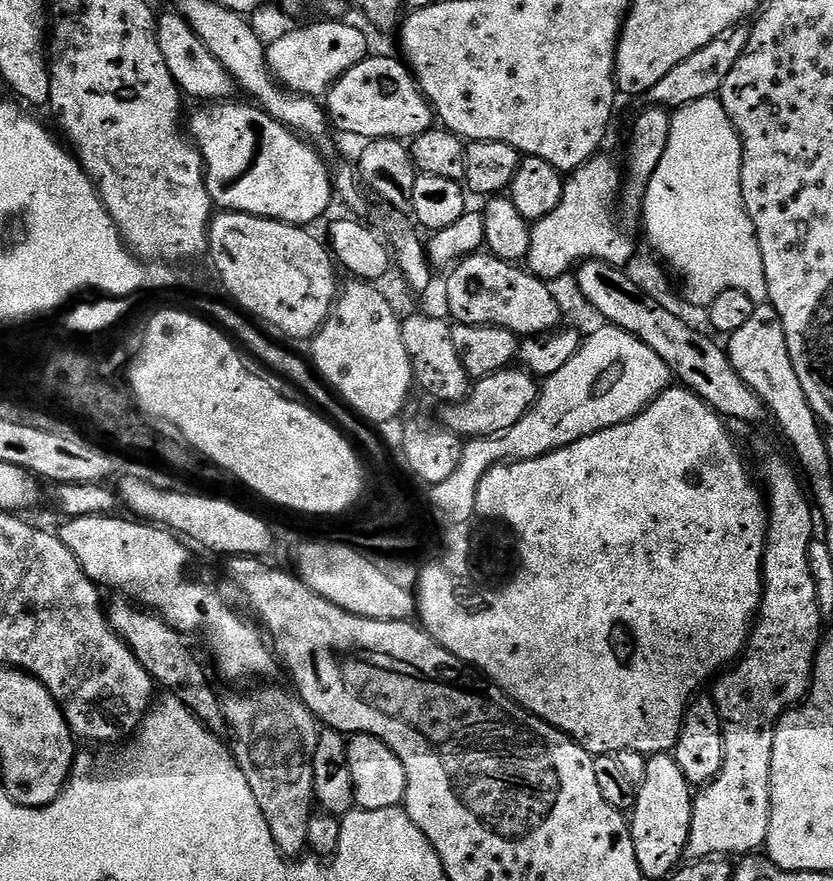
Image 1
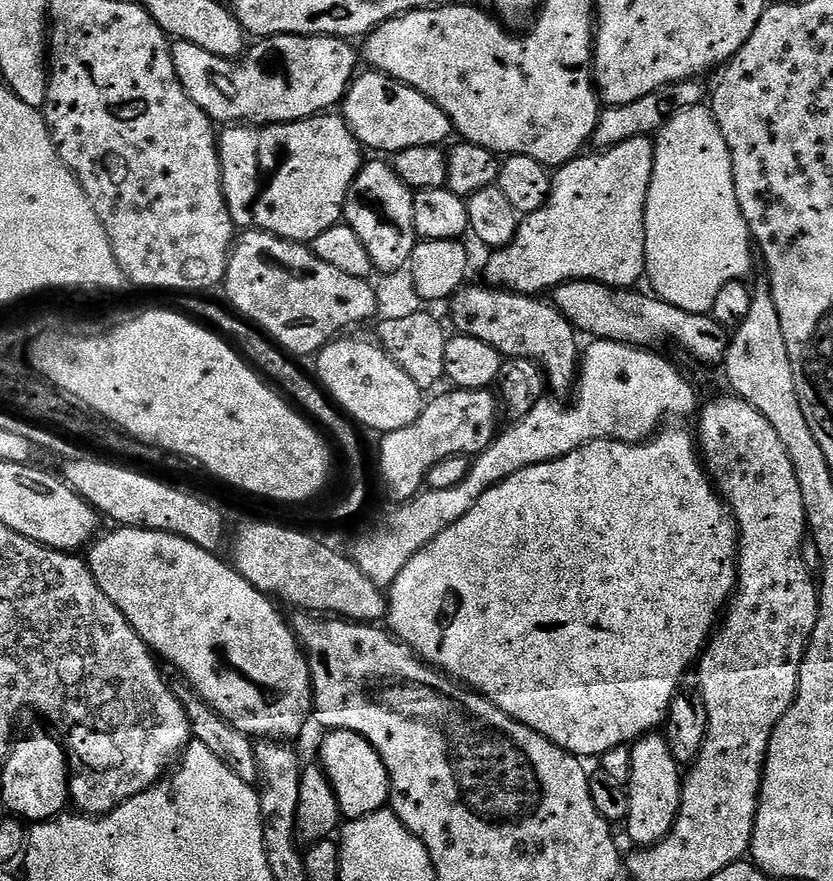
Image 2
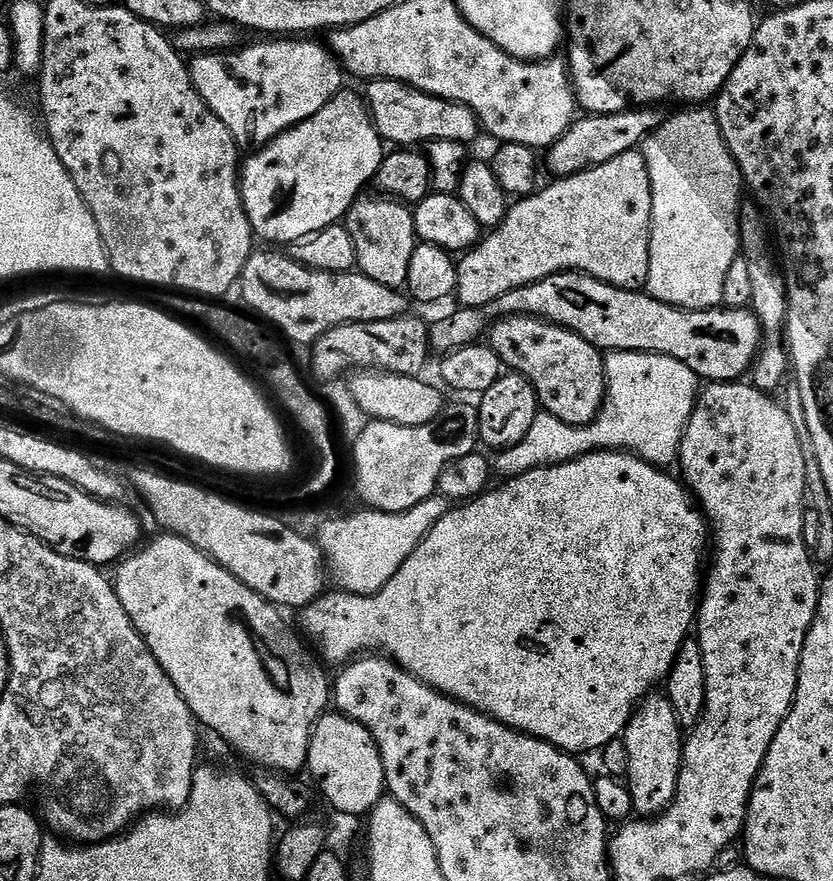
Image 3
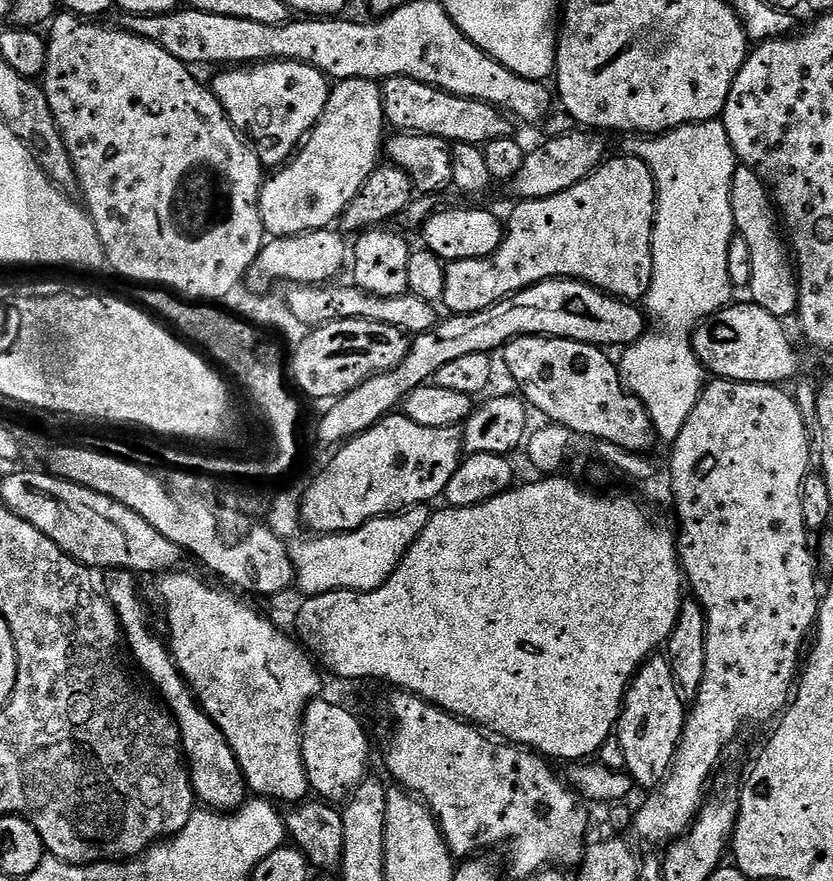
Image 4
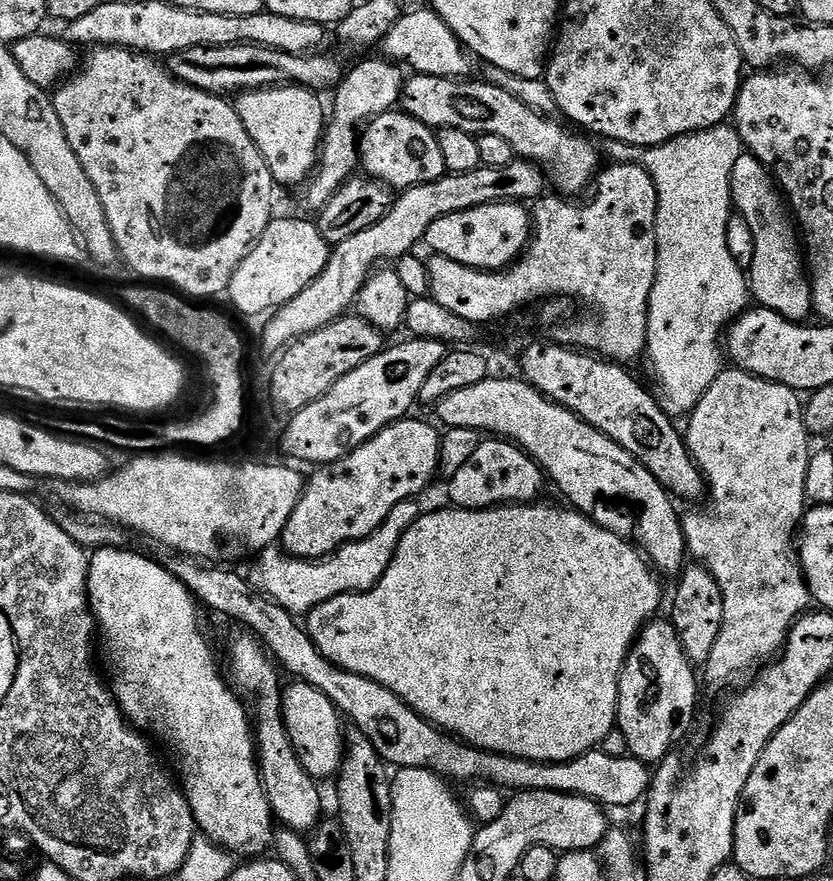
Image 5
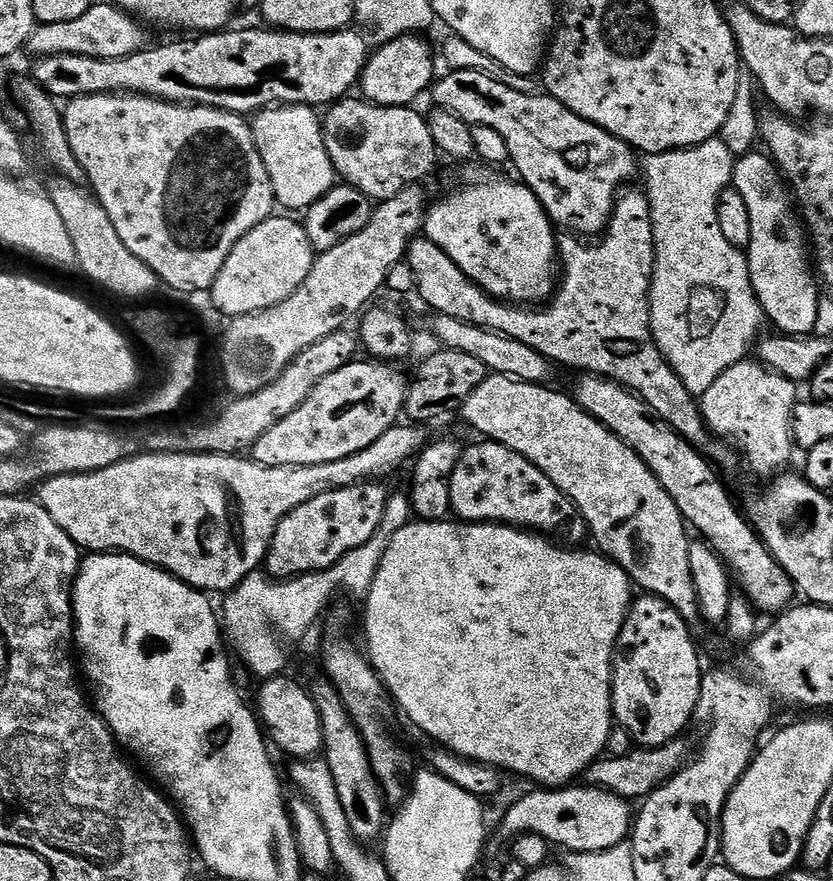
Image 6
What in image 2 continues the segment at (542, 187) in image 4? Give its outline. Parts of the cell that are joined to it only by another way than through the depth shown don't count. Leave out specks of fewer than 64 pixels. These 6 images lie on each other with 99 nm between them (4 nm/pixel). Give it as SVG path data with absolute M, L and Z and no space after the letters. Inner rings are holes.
M700 78L683 80L662 86L658 90L650 90L646 98L638 98L638 102L626 102L625 104L613 104L605 107L598 118L598 126L594 130L591 143L597 149L607 150L626 142L630 138L639 136L652 136L659 133L674 114L682 114L682 110L701 107L709 95L710 88L704 85L705 81Z

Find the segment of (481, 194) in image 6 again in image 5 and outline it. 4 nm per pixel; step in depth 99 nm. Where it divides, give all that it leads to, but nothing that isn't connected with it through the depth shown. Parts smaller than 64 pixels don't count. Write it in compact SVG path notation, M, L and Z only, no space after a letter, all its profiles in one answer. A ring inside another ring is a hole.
M523 203L487 204L438 218L428 228L423 243L429 244L435 255L448 256L462 266L478 268L481 272L499 272L515 264L532 239L532 218L529 209L524 208L527 207Z

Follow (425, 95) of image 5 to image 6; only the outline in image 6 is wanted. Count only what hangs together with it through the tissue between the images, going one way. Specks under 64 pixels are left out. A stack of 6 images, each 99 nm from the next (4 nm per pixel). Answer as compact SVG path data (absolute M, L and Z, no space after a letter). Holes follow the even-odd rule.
M464 69L461 72L449 71L447 75L444 77L441 75L431 89L430 96L436 99L435 107L453 112L467 124L473 126L481 124L490 126L490 130L498 130L498 134L506 138L508 159L511 167L516 167L515 175L538 198L553 225L581 238L599 237L612 220L618 193L625 187L623 184L635 172L637 175L638 156L632 147L614 134L594 126L586 118L564 108L562 102L547 94L518 93L517 90L503 85L492 76L474 69Z

